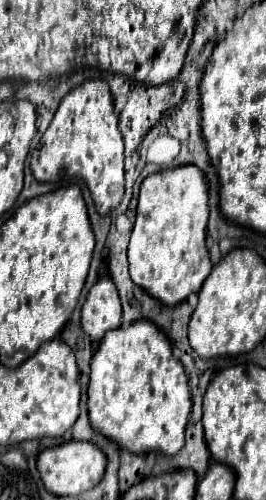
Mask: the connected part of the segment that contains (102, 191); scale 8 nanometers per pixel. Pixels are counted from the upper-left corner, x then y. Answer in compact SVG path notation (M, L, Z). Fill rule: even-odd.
M90 79L74 87L42 135L40 159L32 169L36 181L58 181L62 175L82 177L94 197L100 215L118 207L124 195L124 141L118 129L114 99L104 79Z

